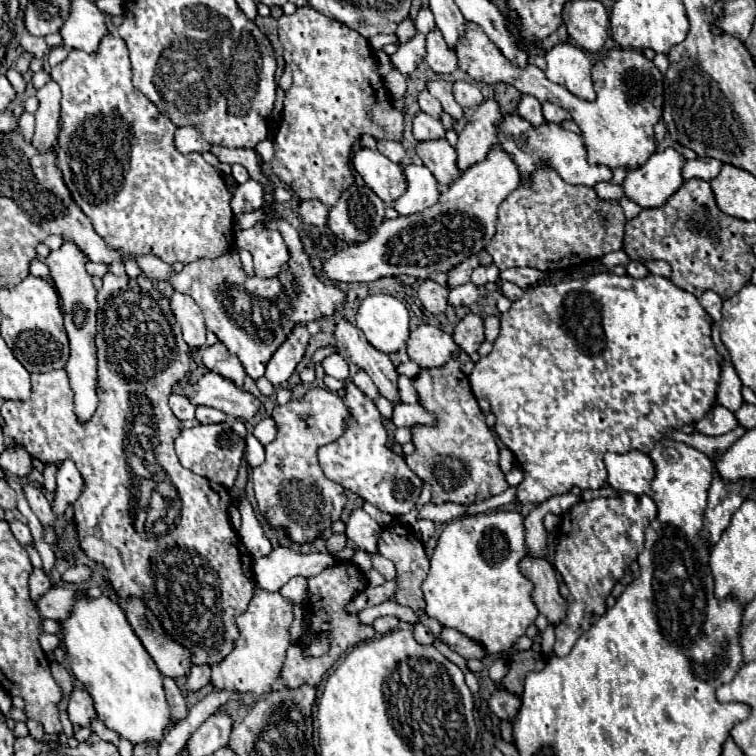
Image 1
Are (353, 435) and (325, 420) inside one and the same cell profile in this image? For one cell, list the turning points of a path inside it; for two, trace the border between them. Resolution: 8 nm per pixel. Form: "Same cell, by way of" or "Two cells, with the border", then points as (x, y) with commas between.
Two cells, with the border (343, 399), (349, 410), (345, 430), (336, 441), (318, 450), (318, 460), (325, 477), (338, 483), (346, 490)

